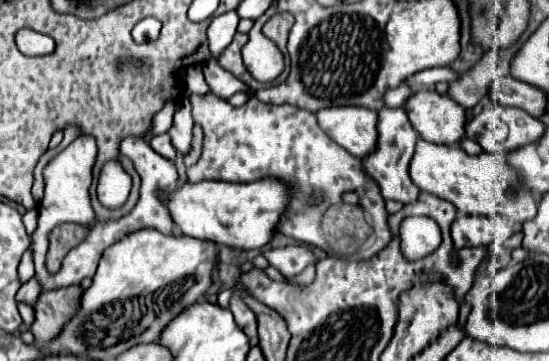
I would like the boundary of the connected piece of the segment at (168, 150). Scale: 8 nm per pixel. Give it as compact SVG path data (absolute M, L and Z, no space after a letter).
M169 134L153 136L153 138L149 140L149 144L151 144L151 148L153 148L157 154L161 154L161 156L165 156L165 158L169 158L169 160L175 160L175 148L173 148L173 144L169 142Z

